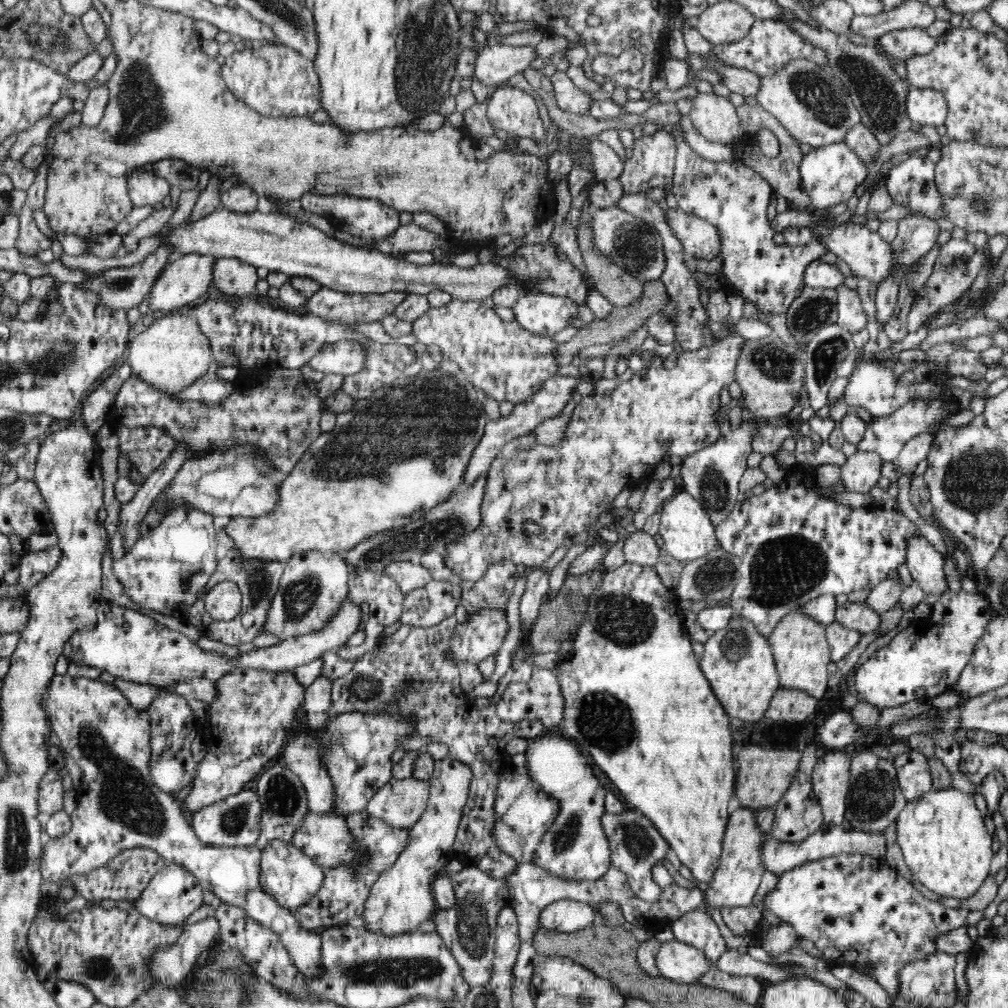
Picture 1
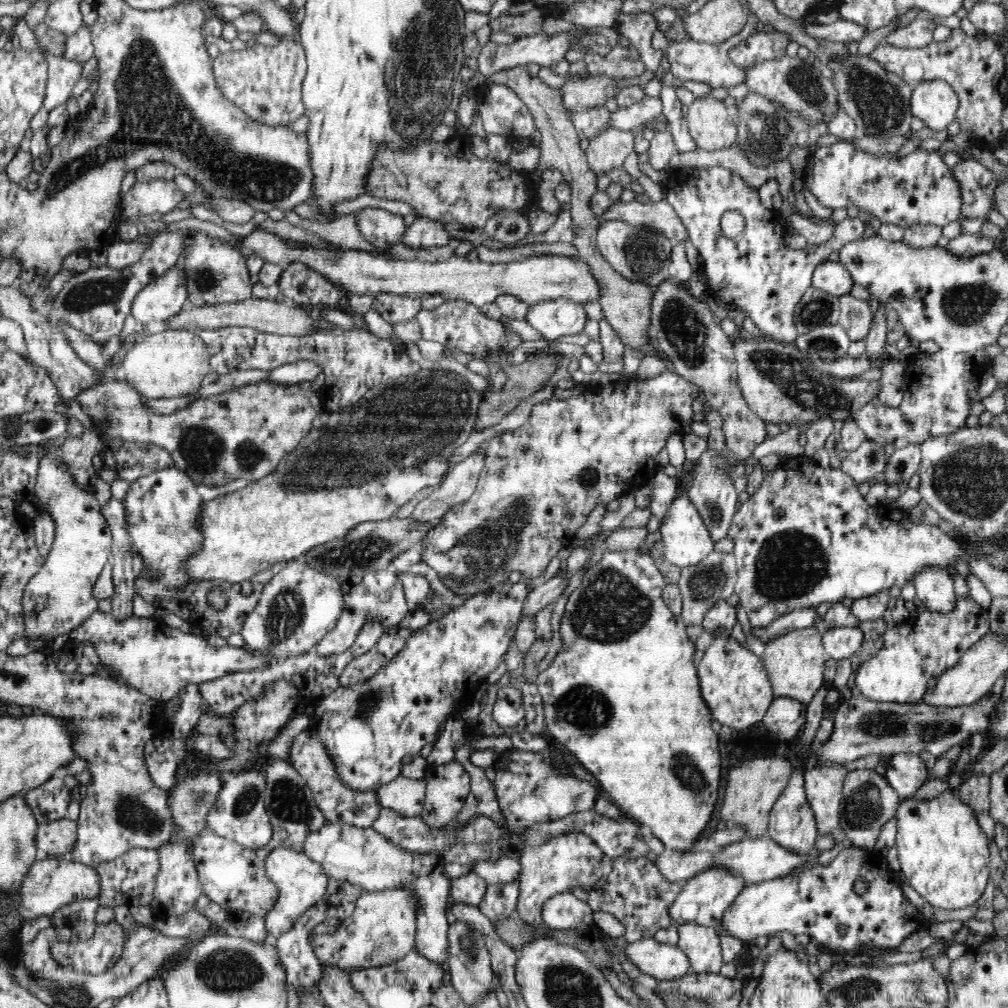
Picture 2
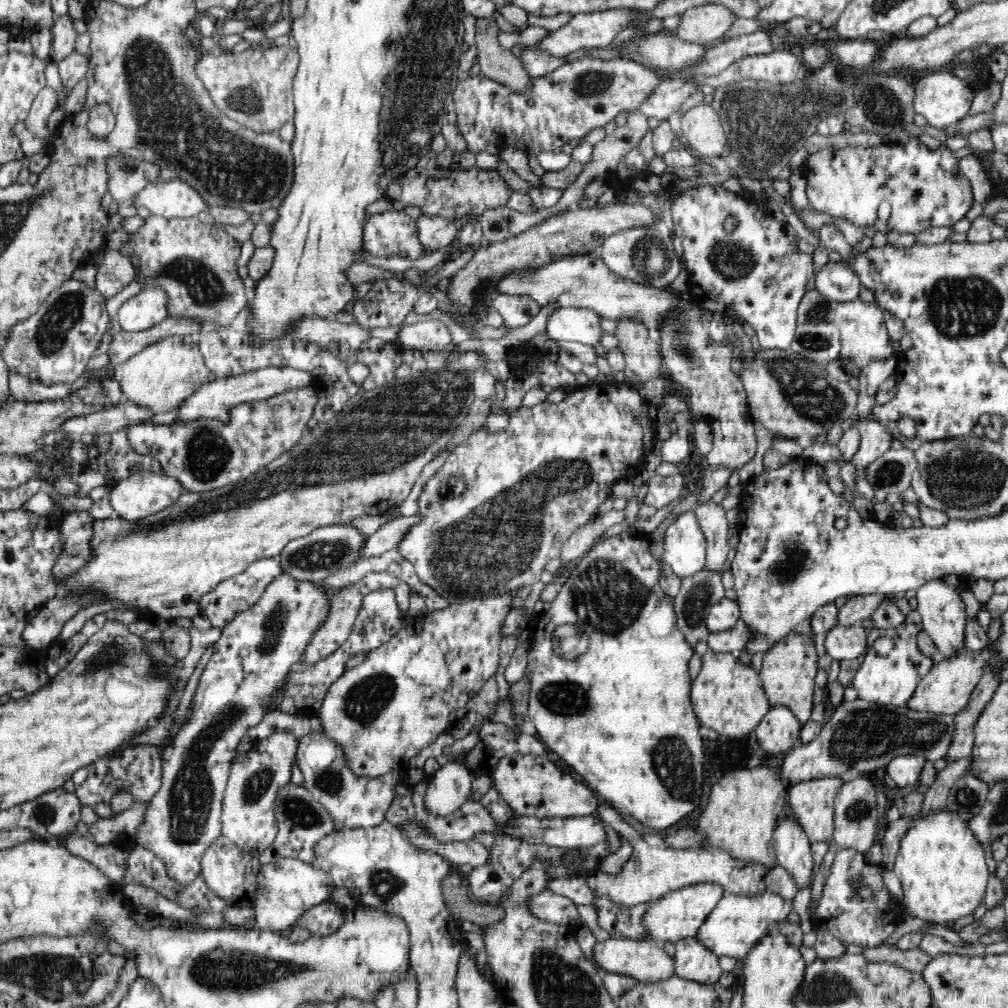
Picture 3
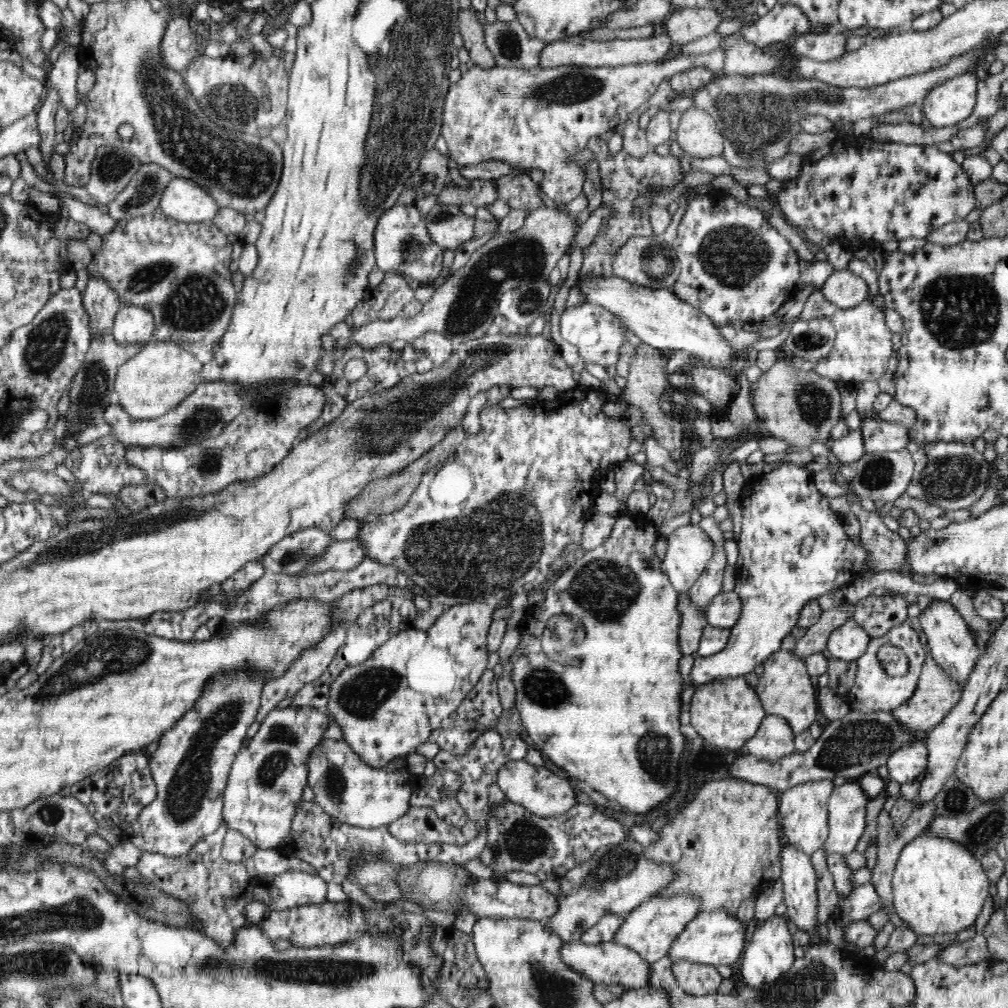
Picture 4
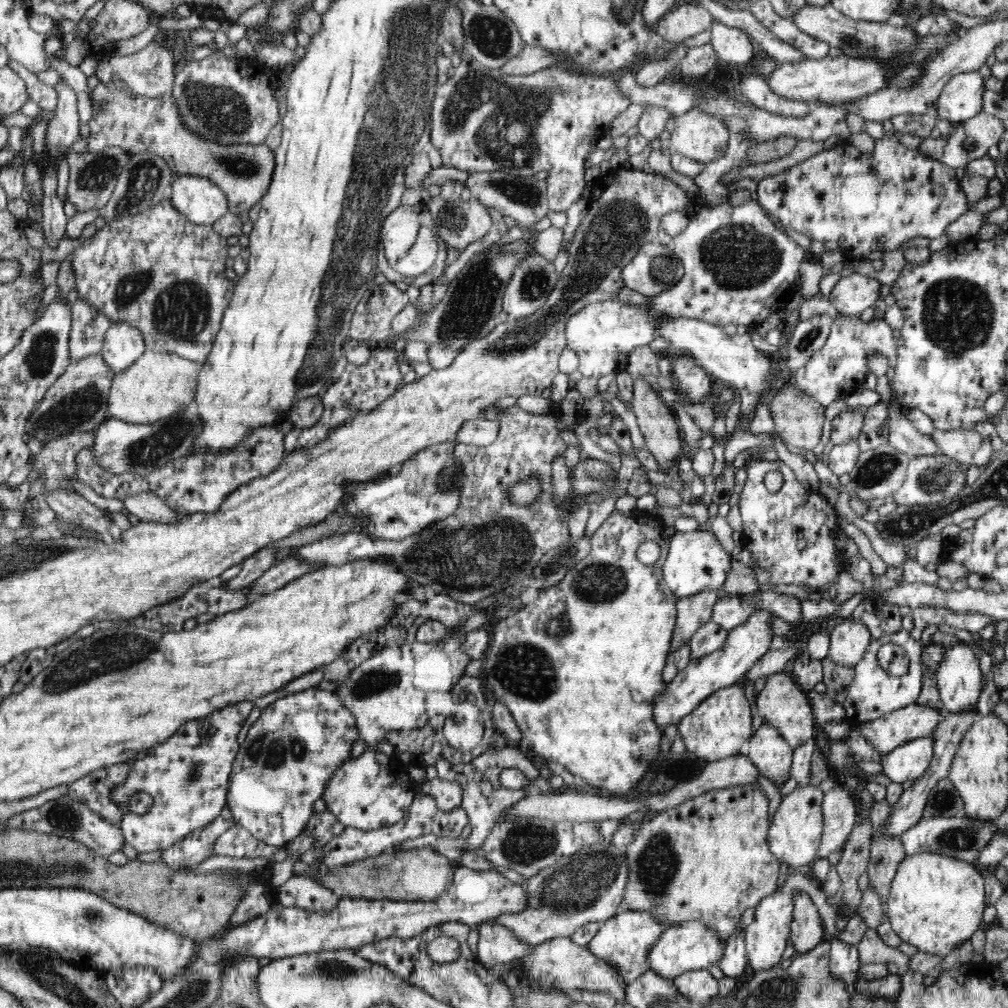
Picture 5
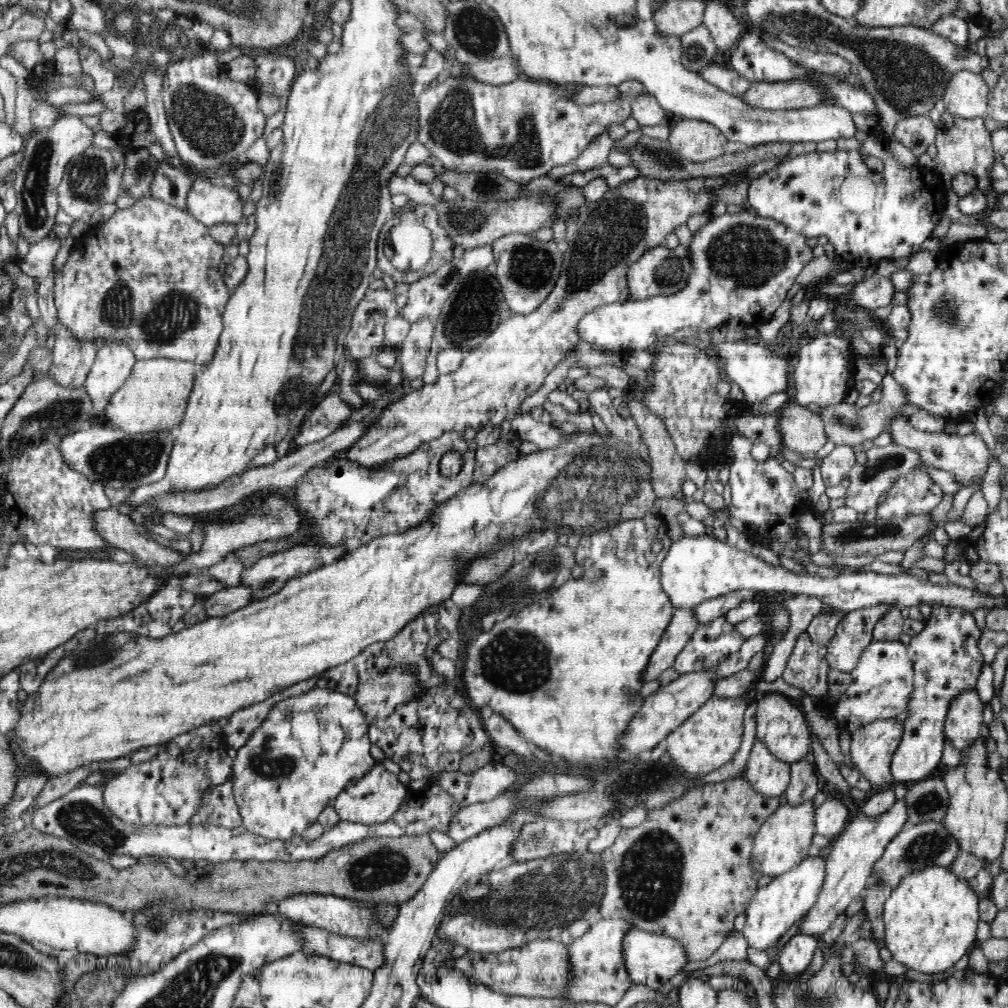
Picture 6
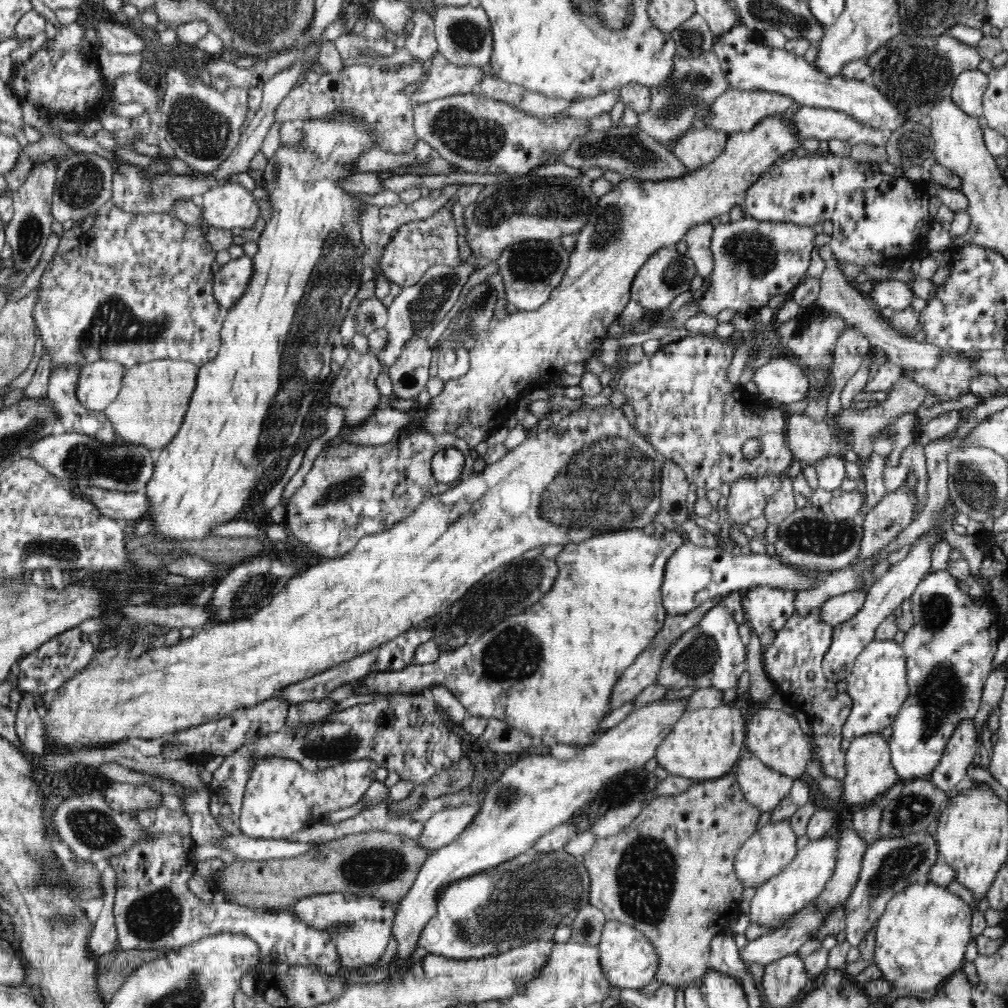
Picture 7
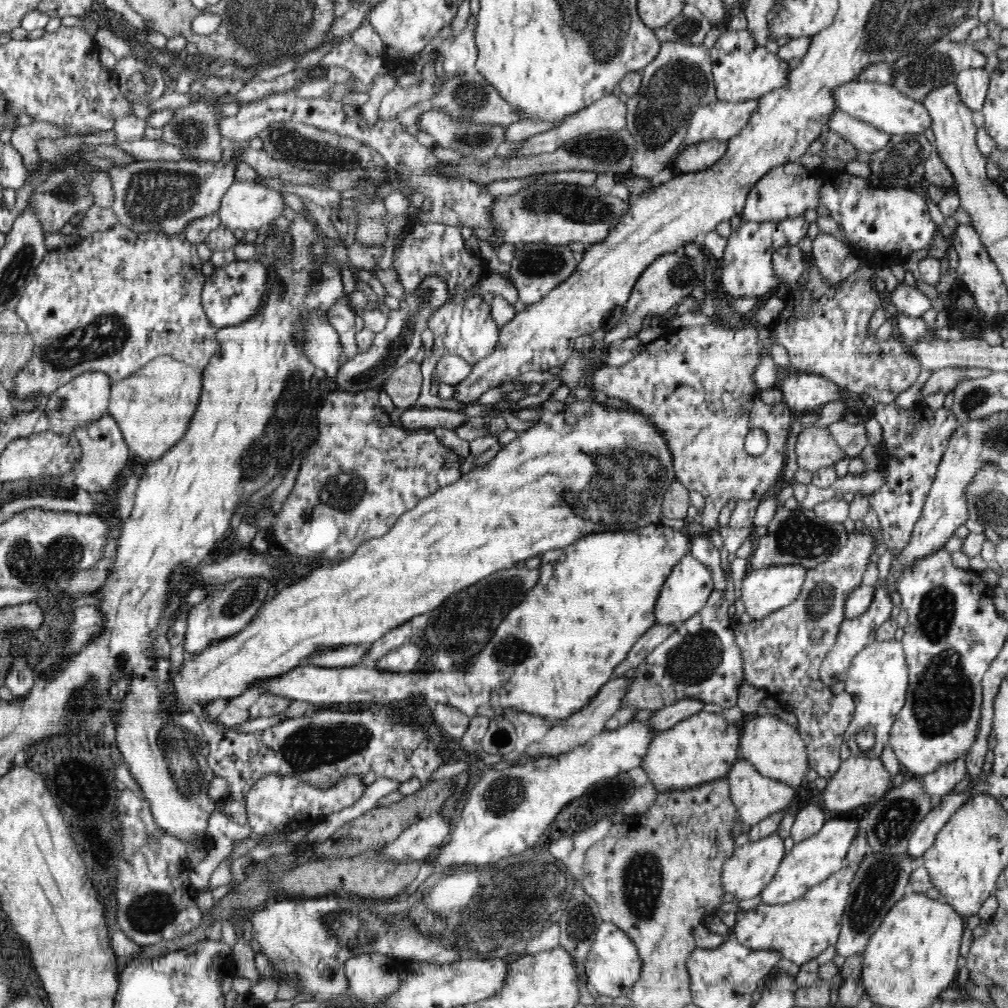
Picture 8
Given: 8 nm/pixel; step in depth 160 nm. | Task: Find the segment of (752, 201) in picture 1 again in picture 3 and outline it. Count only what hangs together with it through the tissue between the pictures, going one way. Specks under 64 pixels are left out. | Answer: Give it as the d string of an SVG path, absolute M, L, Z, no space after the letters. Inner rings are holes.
M698 185L680 193L671 203L671 212L677 237L682 241L684 261L690 277L689 293L692 304L711 314L720 312L724 318L750 323L761 348L788 349L797 327L797 314L804 298L808 280L814 279L813 256L800 252L788 241L785 225L768 212L765 204L757 204L736 193L716 186ZM728 216L739 220L738 228L726 232L724 222Z

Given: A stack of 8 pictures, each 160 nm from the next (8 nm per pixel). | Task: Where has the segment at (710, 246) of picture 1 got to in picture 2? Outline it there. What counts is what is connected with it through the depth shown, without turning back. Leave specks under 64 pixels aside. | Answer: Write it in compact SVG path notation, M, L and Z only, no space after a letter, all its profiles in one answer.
M640 199L614 203L605 213L597 217L597 224L599 226L604 220L620 220L622 216L629 224L648 225L664 233L668 239L677 235L680 240L690 240L685 224L682 224L674 207L666 200L654 202Z

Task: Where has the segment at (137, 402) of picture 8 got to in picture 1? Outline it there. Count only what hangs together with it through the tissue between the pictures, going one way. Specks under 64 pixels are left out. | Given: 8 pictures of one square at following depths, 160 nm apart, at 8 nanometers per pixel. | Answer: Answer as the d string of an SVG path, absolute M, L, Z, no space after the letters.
M177 312L155 320L128 342L126 356L132 375L162 392L176 394L192 385L211 370L213 349L208 337L201 331L196 319Z

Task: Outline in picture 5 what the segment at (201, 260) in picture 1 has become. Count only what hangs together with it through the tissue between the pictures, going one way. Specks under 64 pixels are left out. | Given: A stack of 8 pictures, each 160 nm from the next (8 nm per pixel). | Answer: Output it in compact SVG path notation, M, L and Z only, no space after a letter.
M116 322L106 331L101 355L114 375L125 372L147 348L141 332L127 322Z

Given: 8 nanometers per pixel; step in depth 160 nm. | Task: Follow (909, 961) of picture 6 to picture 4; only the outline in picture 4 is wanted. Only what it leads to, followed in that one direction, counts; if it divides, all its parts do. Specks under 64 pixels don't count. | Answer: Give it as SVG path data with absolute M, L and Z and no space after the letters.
M918 834L901 852L893 874L896 914L917 935L962 932L974 925L989 896L985 870L964 846L935 834Z

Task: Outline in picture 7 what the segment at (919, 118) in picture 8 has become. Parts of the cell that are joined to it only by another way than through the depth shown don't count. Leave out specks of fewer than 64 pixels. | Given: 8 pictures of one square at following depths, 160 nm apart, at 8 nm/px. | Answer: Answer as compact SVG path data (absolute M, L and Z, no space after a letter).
M743 24L717 36L712 50L718 57L722 74L729 82L730 89L777 92L789 96L798 106L808 105L845 112L862 124L889 131L896 130L909 119L915 119L908 118L904 111L894 107L892 101L886 99L869 80L849 79L842 74L826 76L814 64L807 62L803 54L786 48L766 46L761 32Z

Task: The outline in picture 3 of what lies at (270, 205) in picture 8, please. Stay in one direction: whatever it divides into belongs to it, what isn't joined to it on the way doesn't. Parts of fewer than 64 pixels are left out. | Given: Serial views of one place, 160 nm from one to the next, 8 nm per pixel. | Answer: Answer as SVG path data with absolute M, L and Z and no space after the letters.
M180 178L147 184L133 198L136 204L148 208L150 214L164 218L196 217L200 212L213 209L198 191Z

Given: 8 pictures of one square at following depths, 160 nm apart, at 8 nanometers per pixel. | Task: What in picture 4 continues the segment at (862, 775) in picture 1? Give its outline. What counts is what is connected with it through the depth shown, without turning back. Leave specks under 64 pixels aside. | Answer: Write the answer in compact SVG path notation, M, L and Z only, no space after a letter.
M860 784L835 786L827 802L829 833L823 845L827 856L845 856L856 850L865 827L869 799Z

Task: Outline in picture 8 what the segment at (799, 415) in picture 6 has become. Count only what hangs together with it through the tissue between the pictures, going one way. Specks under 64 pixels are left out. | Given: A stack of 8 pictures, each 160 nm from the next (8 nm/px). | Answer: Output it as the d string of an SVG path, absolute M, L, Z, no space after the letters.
M813 425L804 428L797 436L795 453L798 466L810 472L835 466L844 458L850 459L828 428Z

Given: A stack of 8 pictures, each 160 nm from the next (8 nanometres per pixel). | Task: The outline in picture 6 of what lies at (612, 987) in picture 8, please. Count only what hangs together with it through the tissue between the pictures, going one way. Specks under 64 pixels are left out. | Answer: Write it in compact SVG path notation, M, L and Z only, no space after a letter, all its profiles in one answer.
M630 927L622 939L623 964L628 971L632 987L643 984L650 989L658 989L676 976L689 963L679 940L669 936L646 932L639 927Z

